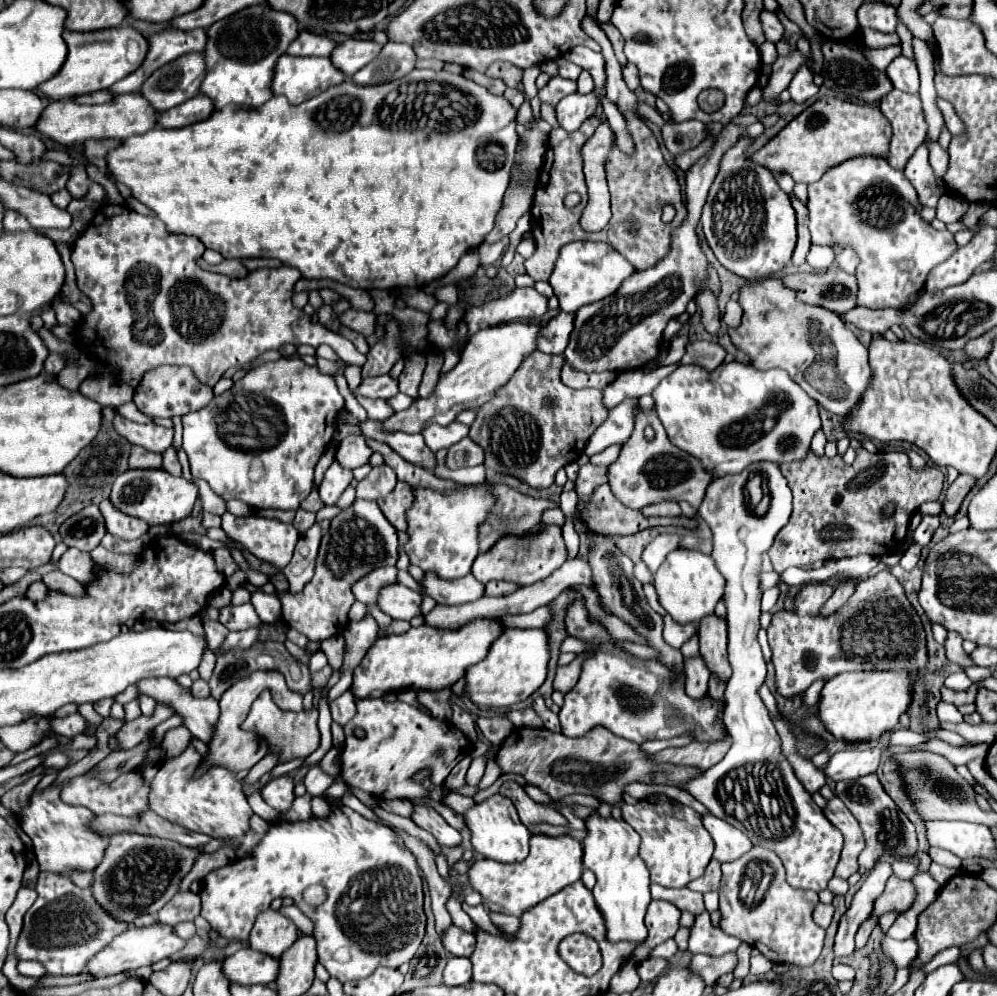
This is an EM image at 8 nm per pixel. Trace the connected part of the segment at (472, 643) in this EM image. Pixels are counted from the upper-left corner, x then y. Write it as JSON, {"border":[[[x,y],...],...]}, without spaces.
{"border":[[[475,620],[457,632],[435,630],[429,626],[411,628],[405,634],[391,634],[377,638],[361,664],[353,672],[351,692],[361,698],[383,698],[389,692],[413,690],[443,690],[463,678],[467,666],[477,664],[487,654],[491,642],[503,632],[497,620]]]}

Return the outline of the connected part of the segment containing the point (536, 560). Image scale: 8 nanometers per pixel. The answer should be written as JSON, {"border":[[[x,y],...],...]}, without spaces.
{"border":[[[539,524],[539,532],[525,532],[521,536],[503,536],[499,538],[491,550],[481,552],[475,558],[473,564],[473,574],[481,582],[489,580],[505,580],[505,582],[515,582],[519,586],[533,584],[537,580],[547,578],[555,568],[559,568],[567,558],[567,550],[563,544],[561,536],[561,526],[555,524]]]}

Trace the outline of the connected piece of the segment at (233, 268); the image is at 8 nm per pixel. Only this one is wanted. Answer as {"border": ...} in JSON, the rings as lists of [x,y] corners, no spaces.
{"border":[[[201,257],[197,263],[203,269],[225,274],[231,278],[243,278],[249,273],[239,259],[224,259],[220,264],[211,266]]]}

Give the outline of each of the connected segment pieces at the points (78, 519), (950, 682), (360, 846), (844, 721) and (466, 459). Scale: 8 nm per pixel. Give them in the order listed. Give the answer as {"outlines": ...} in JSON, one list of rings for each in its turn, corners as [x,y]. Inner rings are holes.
{"outlines":[[[[95,504],[87,506],[81,512],[77,512],[75,516],[67,518],[61,524],[59,534],[67,546],[75,546],[83,552],[91,552],[93,548],[101,544],[103,536],[107,534],[105,518]]],[[[961,670],[961,672],[955,672],[951,674],[947,680],[945,680],[945,686],[947,688],[953,688],[953,690],[967,690],[973,682],[967,678],[967,674]]],[[[329,800],[331,814],[327,818],[311,816],[305,822],[277,822],[271,824],[263,840],[253,848],[253,852],[241,860],[209,872],[203,878],[201,896],[201,916],[219,930],[223,938],[247,940],[255,918],[269,910],[275,898],[293,898],[295,906],[309,916],[315,930],[317,958],[327,968],[327,972],[341,980],[359,980],[371,976],[379,966],[399,968],[409,962],[425,936],[427,916],[423,910],[423,880],[419,874],[417,858],[405,848],[403,838],[397,836],[389,826],[363,818],[351,808],[343,806],[341,800]],[[311,884],[323,884],[327,888],[327,900],[313,908],[303,902],[303,890]]],[[[845,672],[831,678],[819,698],[817,716],[825,728],[845,742],[875,742],[887,730],[893,730],[899,716],[911,704],[911,682],[907,672]]],[[[463,438],[457,444],[453,444],[447,450],[447,458],[445,458],[445,466],[449,470],[457,470],[469,464],[481,464],[481,462],[483,462],[483,450],[471,438]]]]}

